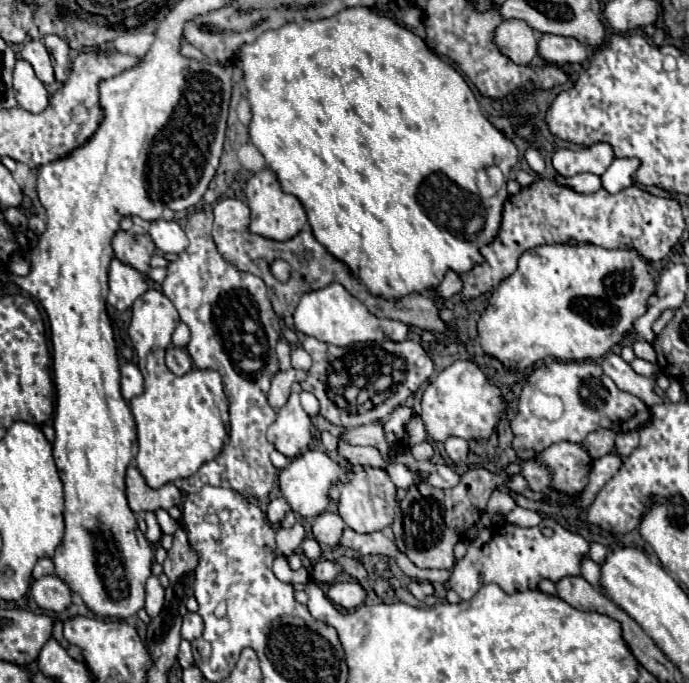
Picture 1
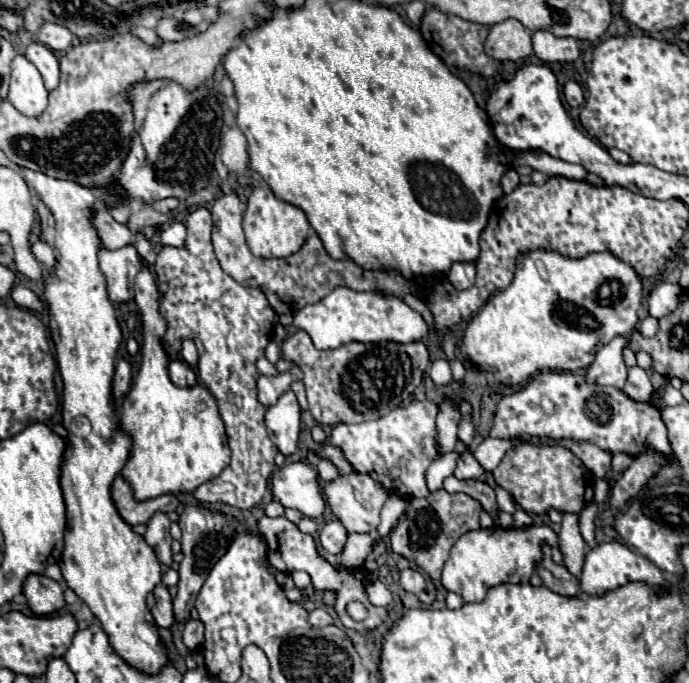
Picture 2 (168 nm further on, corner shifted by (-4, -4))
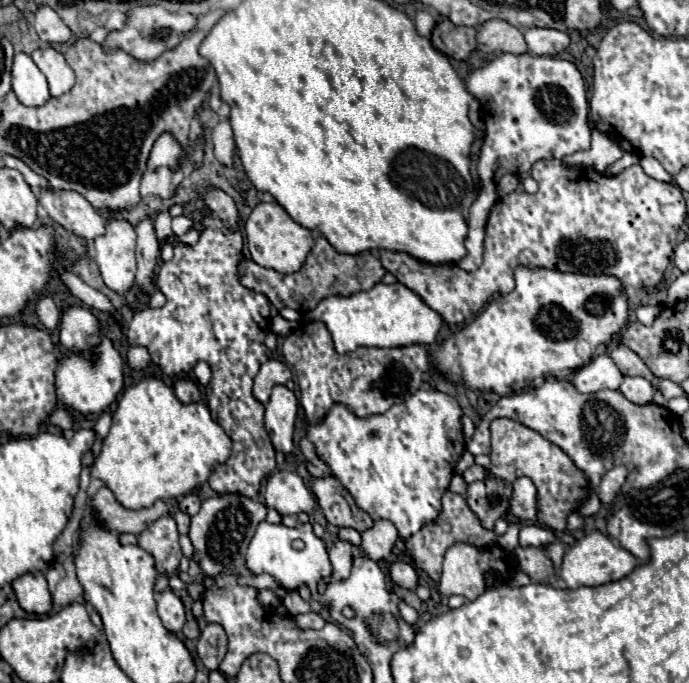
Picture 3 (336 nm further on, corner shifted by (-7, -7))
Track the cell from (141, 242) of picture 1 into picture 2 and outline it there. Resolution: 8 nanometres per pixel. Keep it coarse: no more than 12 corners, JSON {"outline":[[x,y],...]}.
{"outline":[[107,209],[93,213],[105,249],[135,241],[127,225],[117,223]]}

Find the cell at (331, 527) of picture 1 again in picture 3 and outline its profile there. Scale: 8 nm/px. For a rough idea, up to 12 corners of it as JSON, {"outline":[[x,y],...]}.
{"outline":[[336,538],[330,544],[332,578],[344,580],[352,566],[352,544]]}

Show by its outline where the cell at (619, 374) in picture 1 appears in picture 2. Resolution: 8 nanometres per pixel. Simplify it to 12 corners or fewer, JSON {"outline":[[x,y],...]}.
{"outline":[[615,337],[595,353],[585,381],[621,389],[625,337]]}

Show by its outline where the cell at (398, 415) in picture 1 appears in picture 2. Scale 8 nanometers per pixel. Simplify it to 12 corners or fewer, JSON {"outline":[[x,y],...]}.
{"outline":[[437,403],[397,407],[327,441],[401,499],[427,497]]}

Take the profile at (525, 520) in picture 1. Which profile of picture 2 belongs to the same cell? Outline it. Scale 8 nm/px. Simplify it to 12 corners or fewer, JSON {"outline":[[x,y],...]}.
{"outline":[[495,487],[497,505],[505,513],[515,511],[509,491]]}

